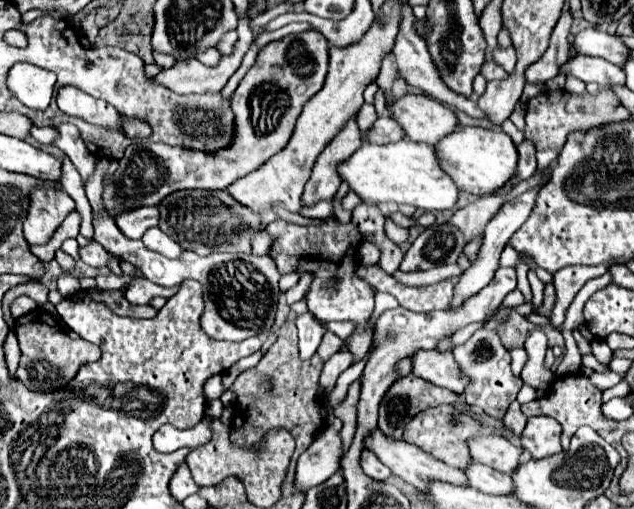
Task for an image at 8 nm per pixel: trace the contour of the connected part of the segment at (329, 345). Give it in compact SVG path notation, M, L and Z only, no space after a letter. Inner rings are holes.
M326 331L318 347L317 354L322 358L323 362L326 362L333 354L341 349L343 343L343 340L335 334Z

